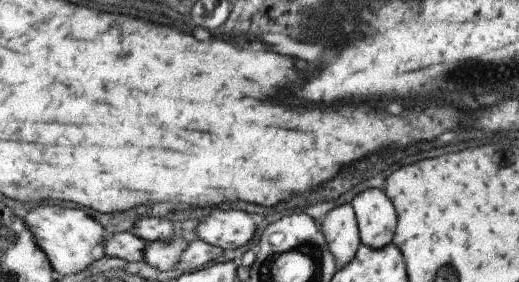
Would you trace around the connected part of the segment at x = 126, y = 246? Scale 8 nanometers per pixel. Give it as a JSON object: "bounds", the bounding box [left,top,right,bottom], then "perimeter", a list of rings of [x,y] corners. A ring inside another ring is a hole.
{"bounds":[106,231,148,263],"perimeter":[[[127,231],[107,238],[106,255],[125,259],[129,263],[146,260],[148,241],[135,232]]]}

